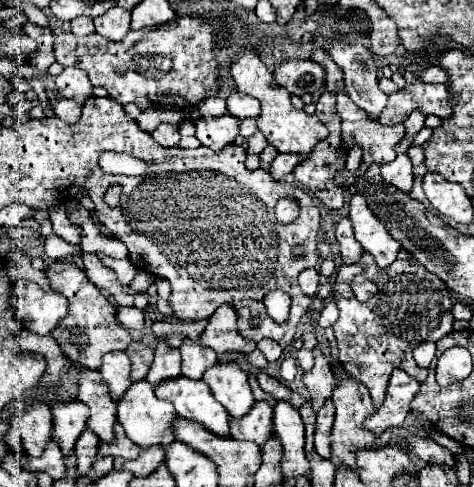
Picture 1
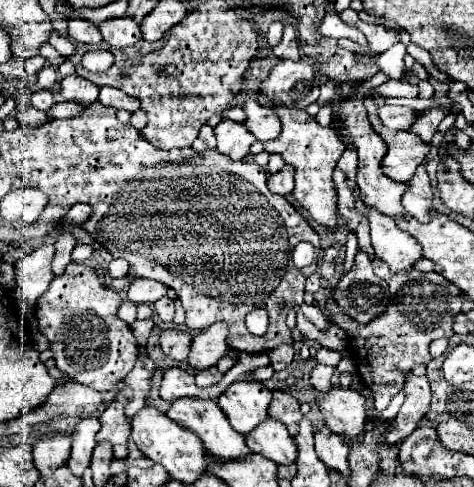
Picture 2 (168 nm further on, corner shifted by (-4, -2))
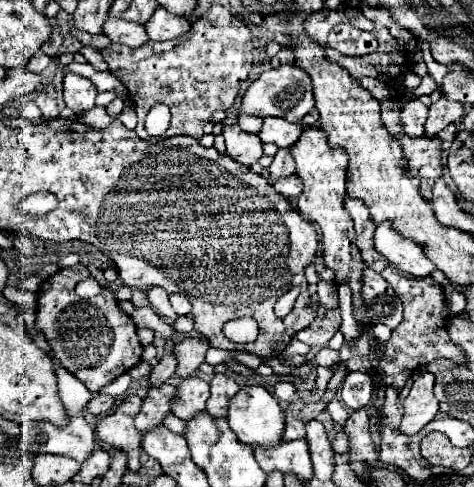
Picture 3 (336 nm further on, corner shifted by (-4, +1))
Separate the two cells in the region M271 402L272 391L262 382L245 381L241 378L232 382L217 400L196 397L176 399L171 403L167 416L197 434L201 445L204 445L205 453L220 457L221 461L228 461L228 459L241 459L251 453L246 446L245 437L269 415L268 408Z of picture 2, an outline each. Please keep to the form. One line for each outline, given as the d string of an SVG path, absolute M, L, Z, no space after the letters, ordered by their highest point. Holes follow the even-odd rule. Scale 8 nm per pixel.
M244 378L232 382L217 398L217 406L228 417L232 428L244 437L266 419L271 402L272 391L262 382Z
M178 398L171 403L167 416L197 434L197 438L201 440L201 445L204 445L205 453L213 454L213 457L220 457L221 461L241 459L246 454L251 453L248 446L246 446L245 437L243 434L236 433L236 430L232 428L228 417L225 417L220 406L217 406L217 400L215 399Z

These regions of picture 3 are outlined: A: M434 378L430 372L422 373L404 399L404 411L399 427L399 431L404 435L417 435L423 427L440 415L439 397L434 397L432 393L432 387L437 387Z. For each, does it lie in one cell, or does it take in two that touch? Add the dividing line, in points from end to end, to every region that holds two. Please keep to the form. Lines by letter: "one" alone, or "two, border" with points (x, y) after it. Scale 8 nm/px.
A: one

